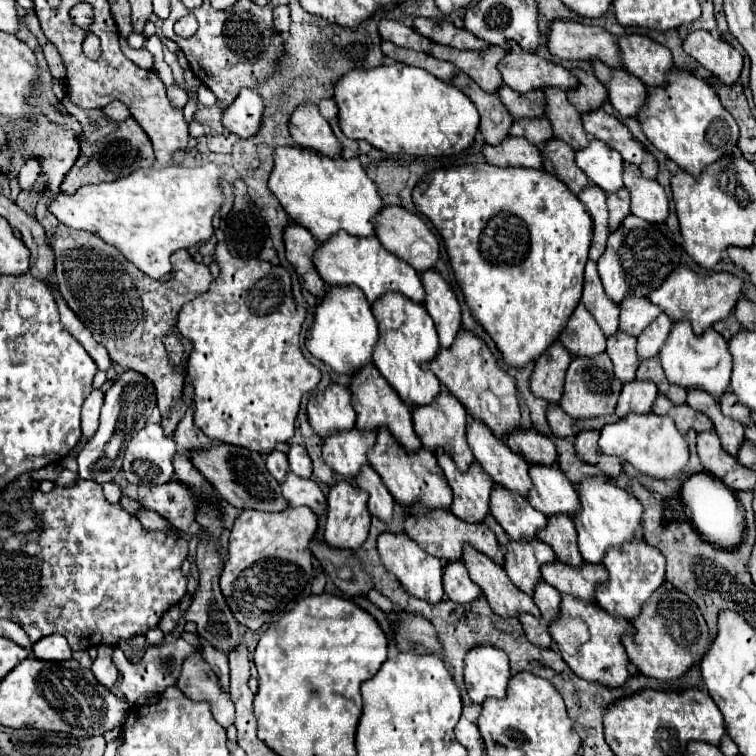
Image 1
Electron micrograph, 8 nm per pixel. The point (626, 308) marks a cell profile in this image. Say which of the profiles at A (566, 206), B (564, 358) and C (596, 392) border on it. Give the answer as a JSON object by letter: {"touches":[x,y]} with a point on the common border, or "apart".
{"A":"apart","B":"apart","C":"apart"}

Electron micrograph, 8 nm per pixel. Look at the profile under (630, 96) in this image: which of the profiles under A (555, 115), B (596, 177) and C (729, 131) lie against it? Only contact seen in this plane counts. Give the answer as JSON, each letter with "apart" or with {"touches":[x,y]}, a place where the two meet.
{"A":"apart","B":"apart","C":{"touches":[643,102]}}

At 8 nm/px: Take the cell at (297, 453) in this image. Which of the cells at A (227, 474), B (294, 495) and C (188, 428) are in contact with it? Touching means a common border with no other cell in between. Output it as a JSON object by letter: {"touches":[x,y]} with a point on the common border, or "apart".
{"A":"apart","B":{"touches":[299,475]},"C":"apart"}

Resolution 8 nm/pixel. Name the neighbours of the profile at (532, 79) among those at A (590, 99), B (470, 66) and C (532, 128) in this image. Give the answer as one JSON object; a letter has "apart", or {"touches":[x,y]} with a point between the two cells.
{"A":{"touches":[577,81]},"B":{"touches":[497,66]},"C":"apart"}

